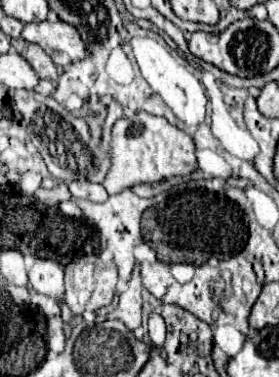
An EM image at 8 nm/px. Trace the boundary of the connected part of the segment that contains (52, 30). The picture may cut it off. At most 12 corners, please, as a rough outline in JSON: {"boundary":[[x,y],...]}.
{"boundary":[[64,21],[26,23],[22,39],[56,65],[88,55]]}

